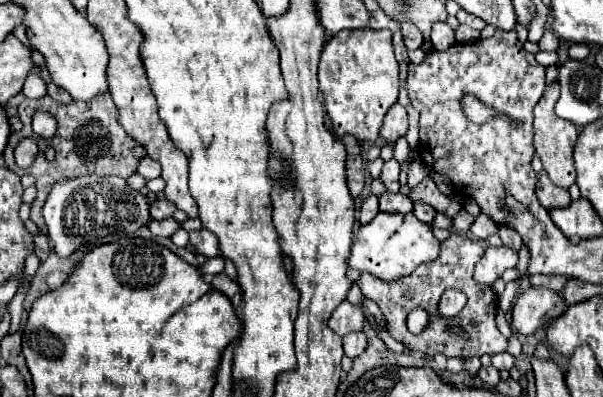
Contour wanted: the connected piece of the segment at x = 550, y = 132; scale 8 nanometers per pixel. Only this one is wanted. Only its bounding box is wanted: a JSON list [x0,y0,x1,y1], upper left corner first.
[535,83,577,189]

